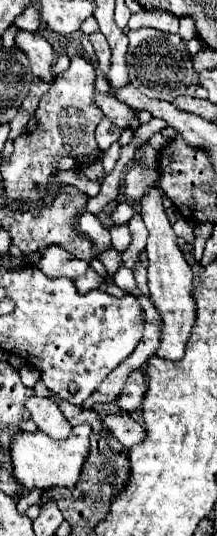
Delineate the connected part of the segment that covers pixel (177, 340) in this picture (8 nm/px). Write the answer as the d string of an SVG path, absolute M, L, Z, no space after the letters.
M149 186L139 200L139 214L143 216L143 222L149 230L149 240L147 240L147 256L149 256L149 266L147 266L147 284L151 292L151 302L155 304L159 316L161 316L161 340L155 356L163 360L181 360L185 354L185 344L191 332L191 326L195 324L195 300L191 298L193 290L193 272L191 266L185 262L183 252L177 246L177 236L173 234L173 228L167 220L165 208L161 204L161 192L157 186Z

